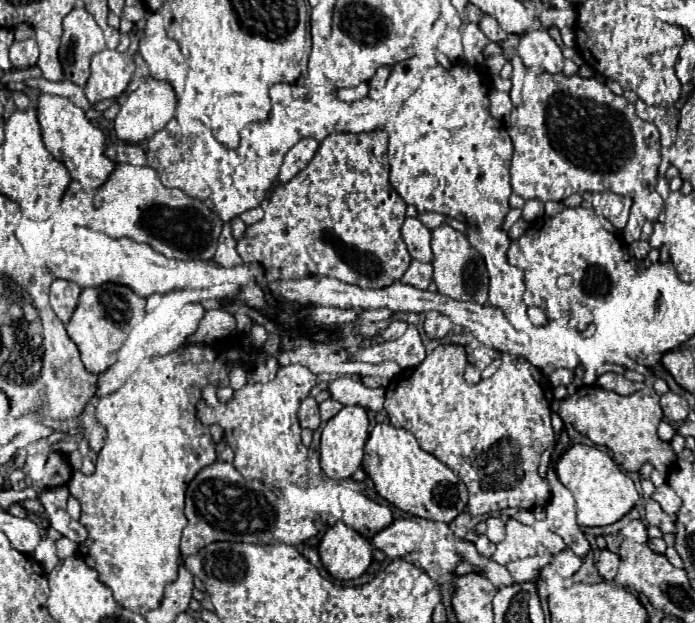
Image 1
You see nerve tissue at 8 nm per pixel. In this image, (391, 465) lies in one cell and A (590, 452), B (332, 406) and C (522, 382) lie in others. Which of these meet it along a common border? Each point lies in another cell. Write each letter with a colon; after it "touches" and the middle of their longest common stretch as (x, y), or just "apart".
A: apart
B: apart
C: touches (435, 457)

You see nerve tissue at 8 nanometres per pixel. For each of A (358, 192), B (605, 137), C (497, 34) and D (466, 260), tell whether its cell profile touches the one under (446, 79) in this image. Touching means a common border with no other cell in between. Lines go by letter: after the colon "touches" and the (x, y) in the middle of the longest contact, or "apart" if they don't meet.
A: touches (389, 171)
B: touches (511, 156)
C: apart
D: touches (483, 261)

